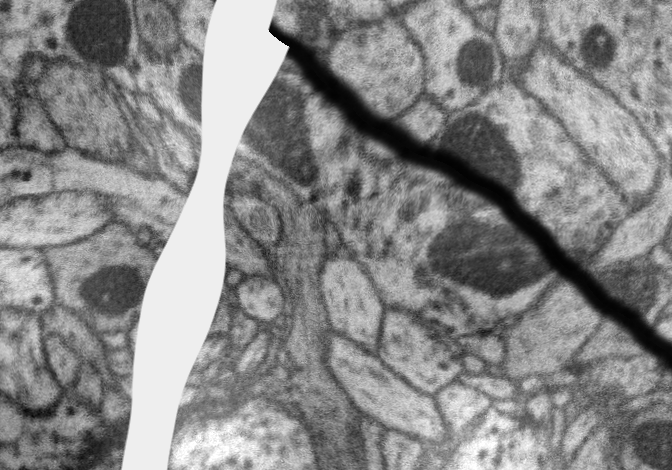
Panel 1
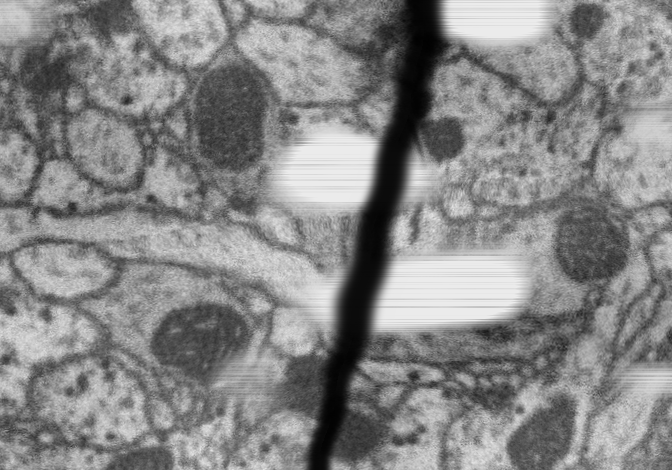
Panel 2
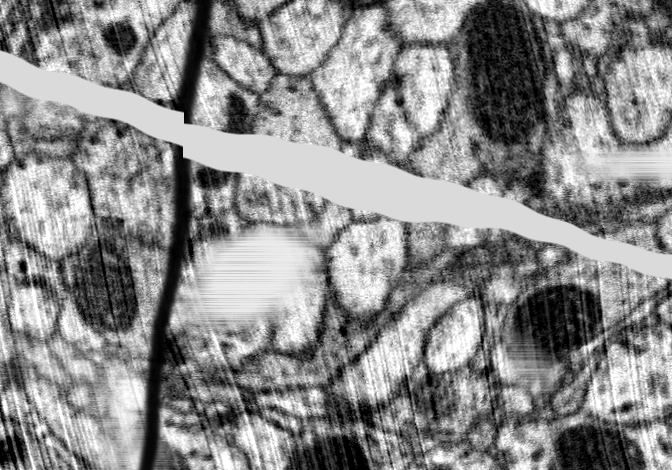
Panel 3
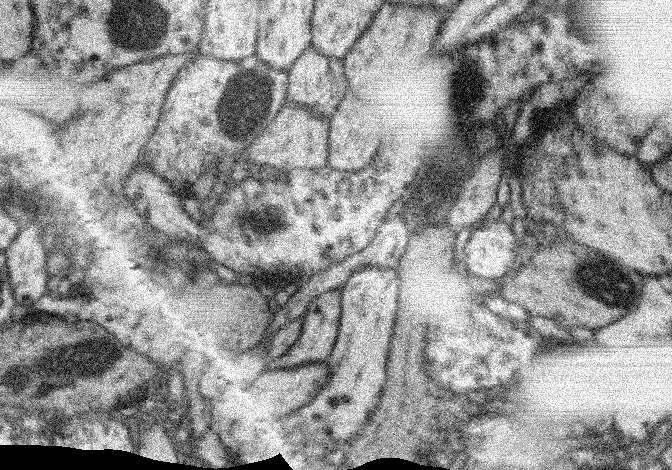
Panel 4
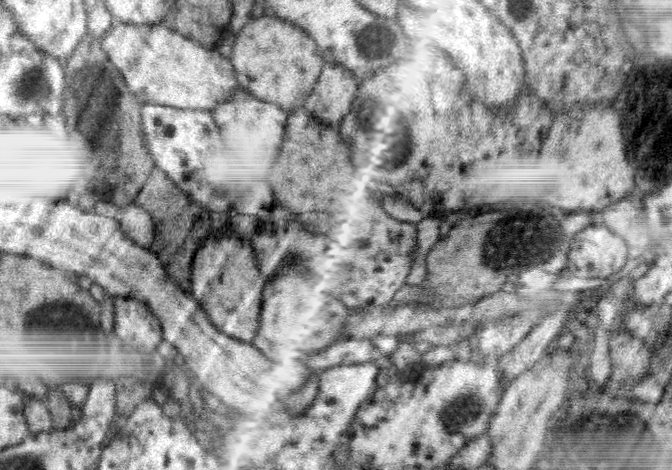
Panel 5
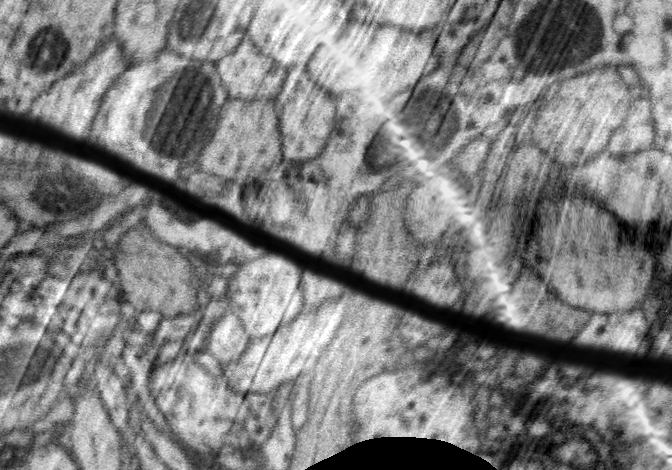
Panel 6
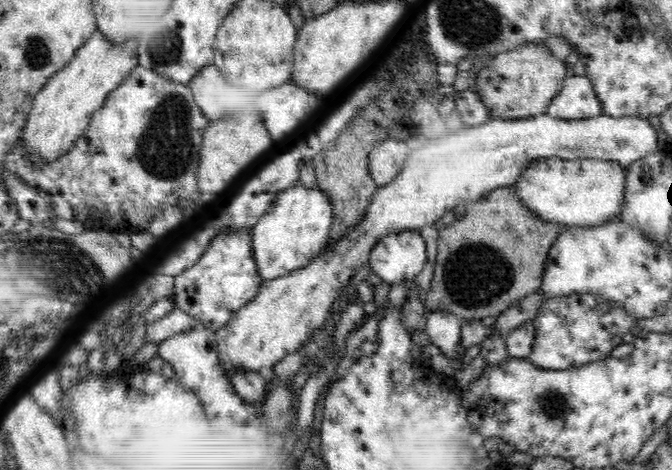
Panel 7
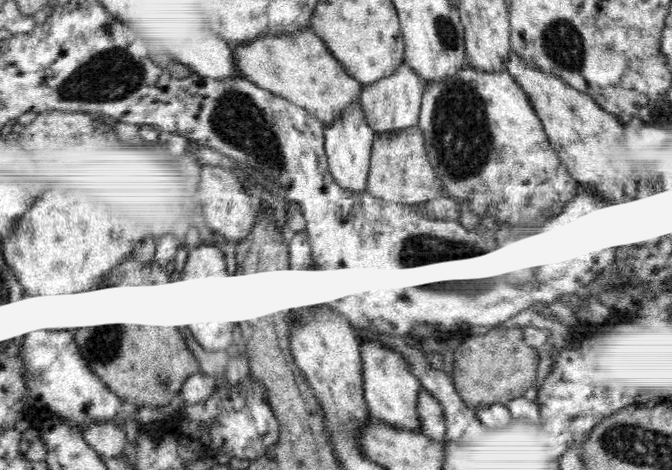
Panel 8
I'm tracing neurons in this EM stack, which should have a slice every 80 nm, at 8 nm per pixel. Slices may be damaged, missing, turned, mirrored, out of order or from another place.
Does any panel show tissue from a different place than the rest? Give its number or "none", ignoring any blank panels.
none

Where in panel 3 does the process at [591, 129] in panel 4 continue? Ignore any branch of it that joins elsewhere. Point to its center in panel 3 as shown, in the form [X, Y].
[642, 89]

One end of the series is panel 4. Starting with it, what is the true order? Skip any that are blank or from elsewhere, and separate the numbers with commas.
4, 8, 6, 1, 7, 5, 2, 3

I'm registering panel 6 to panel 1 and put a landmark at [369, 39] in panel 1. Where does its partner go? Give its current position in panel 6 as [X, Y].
[314, 2]

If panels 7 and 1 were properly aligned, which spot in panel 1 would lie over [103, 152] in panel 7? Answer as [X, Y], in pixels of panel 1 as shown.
[557, 169]

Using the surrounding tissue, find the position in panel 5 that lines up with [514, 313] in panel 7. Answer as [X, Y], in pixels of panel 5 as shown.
[36, 381]

